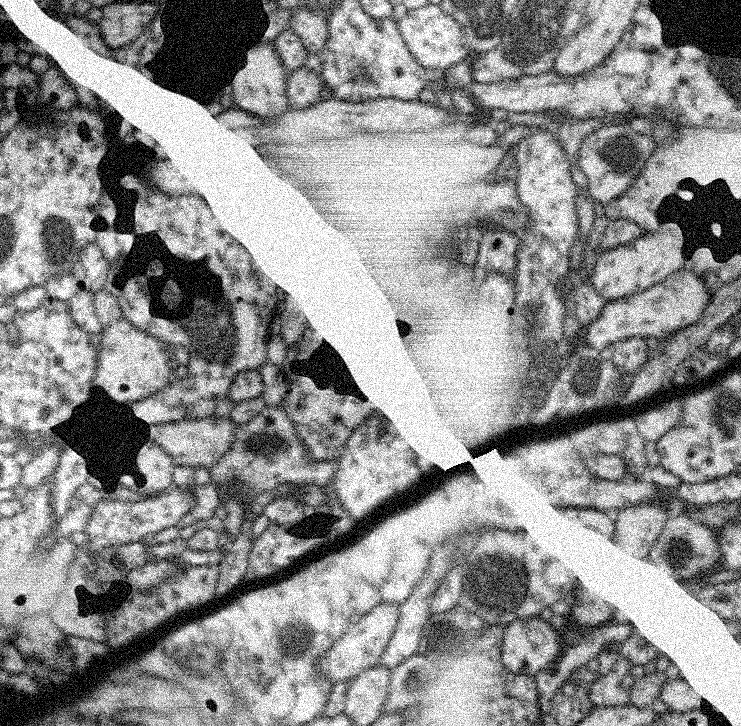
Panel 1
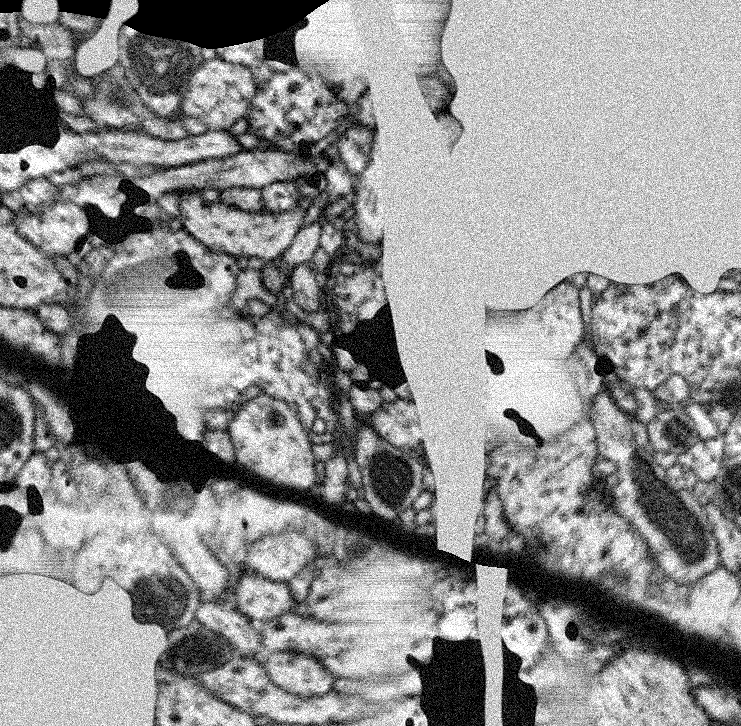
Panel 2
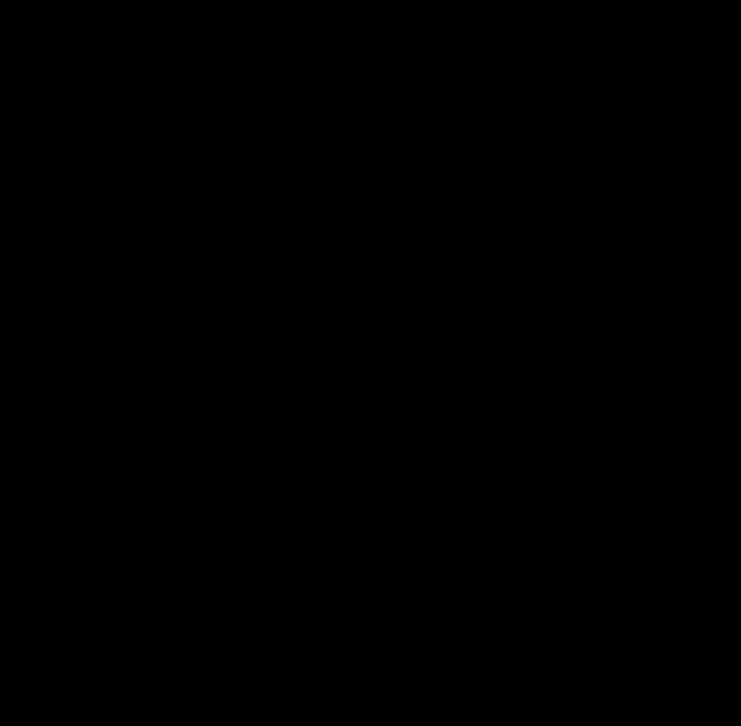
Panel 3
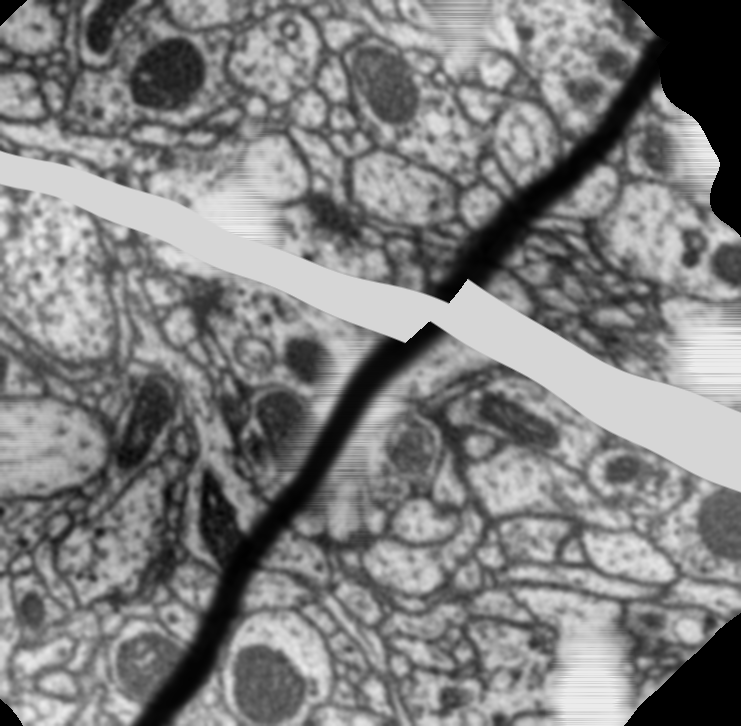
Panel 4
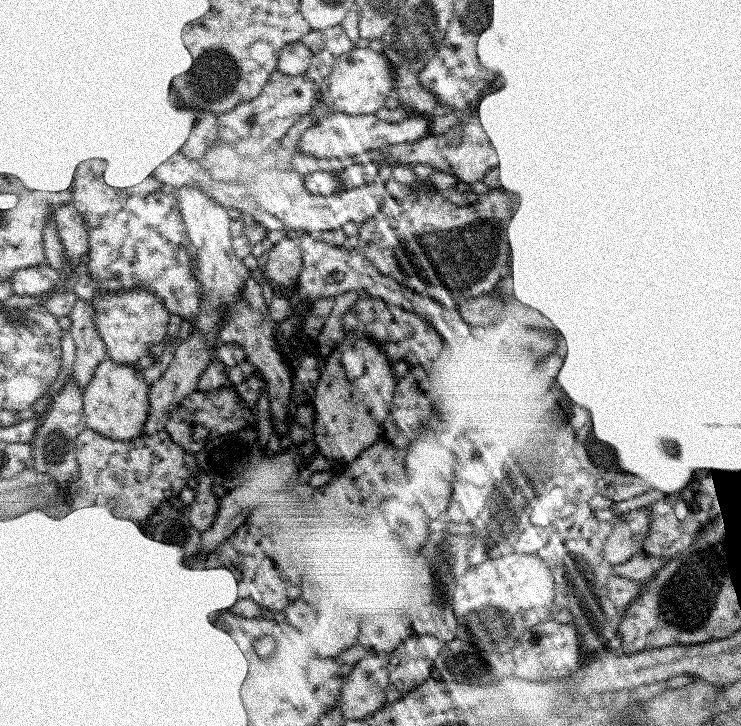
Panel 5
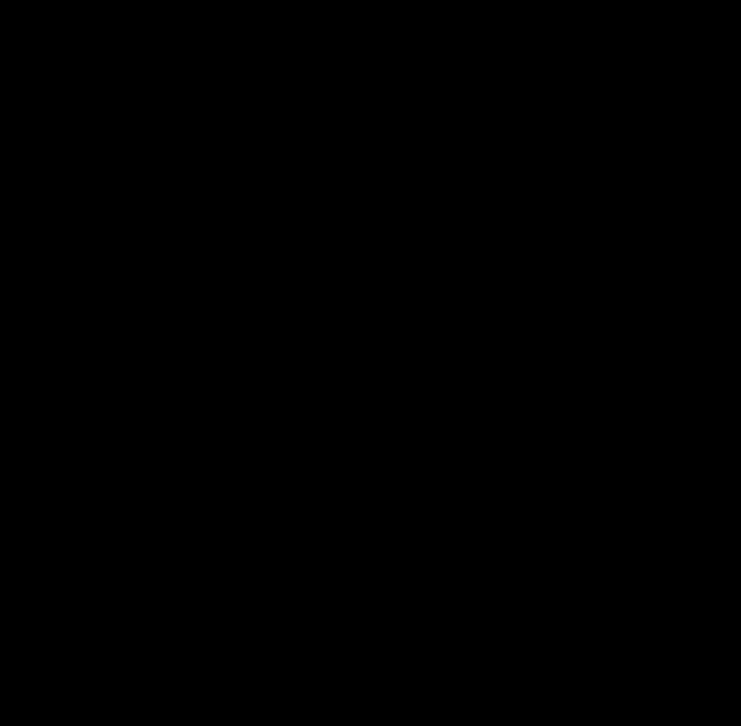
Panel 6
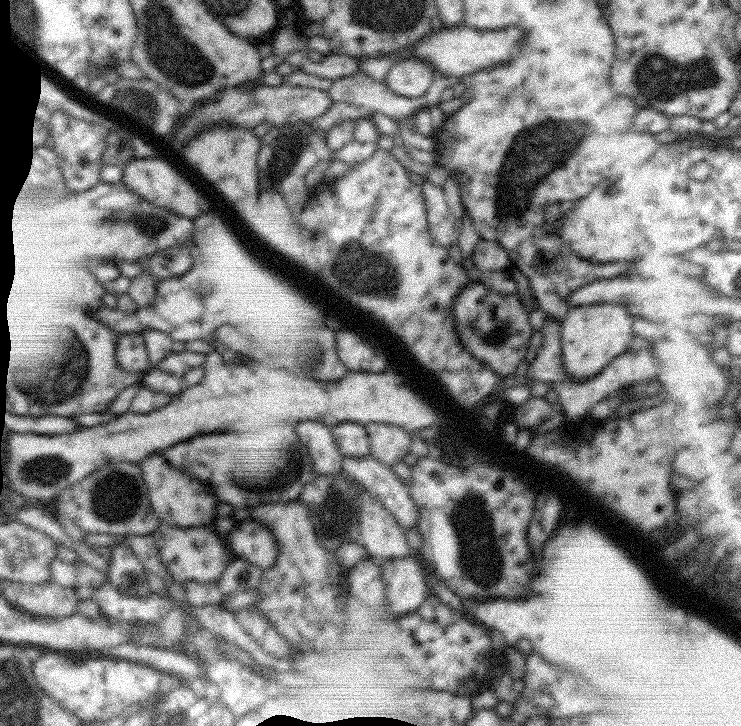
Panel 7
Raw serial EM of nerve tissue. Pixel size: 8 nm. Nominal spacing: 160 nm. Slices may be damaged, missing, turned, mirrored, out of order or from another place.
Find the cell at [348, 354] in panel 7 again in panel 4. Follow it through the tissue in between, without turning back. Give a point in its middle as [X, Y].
[419, 571]

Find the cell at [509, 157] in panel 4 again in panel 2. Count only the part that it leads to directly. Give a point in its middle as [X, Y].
[267, 236]

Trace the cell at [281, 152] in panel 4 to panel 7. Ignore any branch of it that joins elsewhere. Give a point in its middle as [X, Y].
[593, 336]

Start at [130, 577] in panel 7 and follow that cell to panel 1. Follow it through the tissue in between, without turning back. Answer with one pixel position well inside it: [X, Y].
[612, 690]

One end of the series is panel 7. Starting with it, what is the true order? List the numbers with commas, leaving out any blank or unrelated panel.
7, 1, 2, 5, 4

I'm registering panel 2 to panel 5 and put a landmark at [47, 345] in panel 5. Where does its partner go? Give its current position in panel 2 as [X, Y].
[618, 320]

